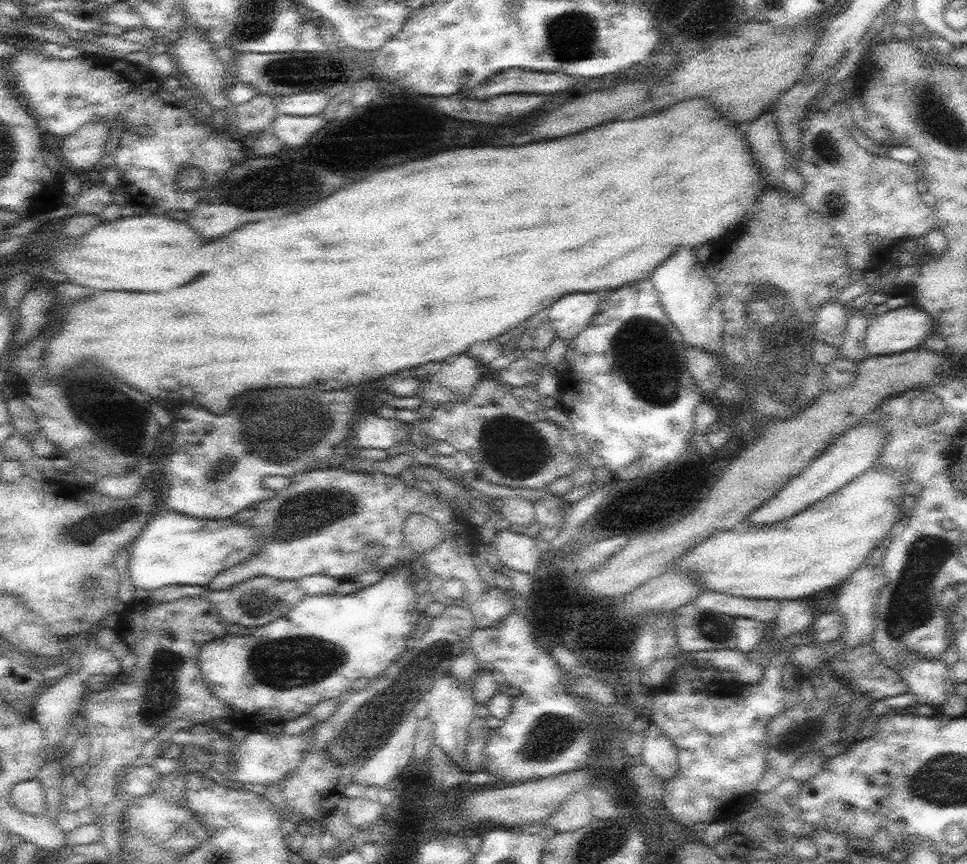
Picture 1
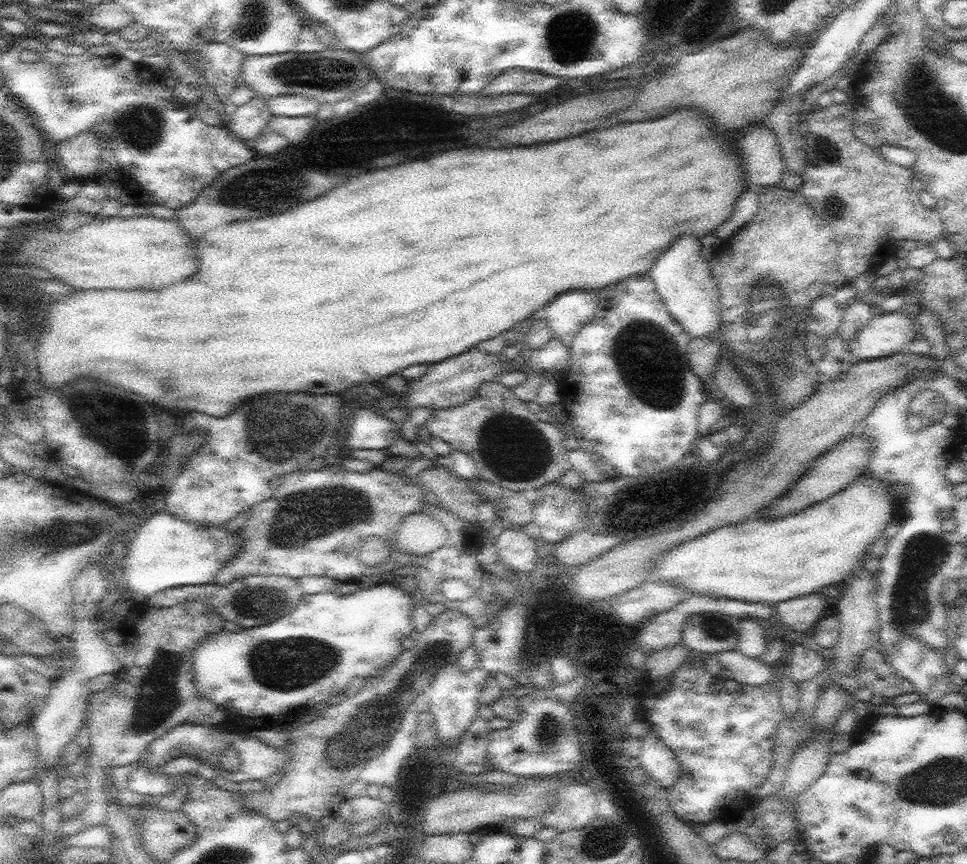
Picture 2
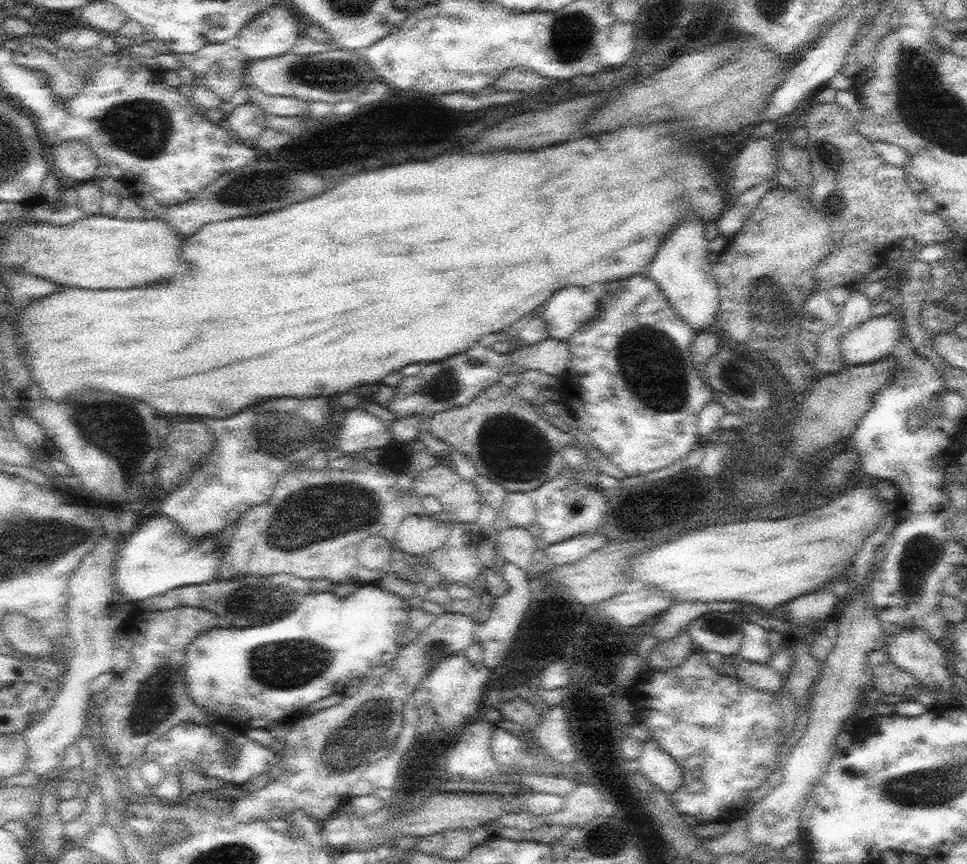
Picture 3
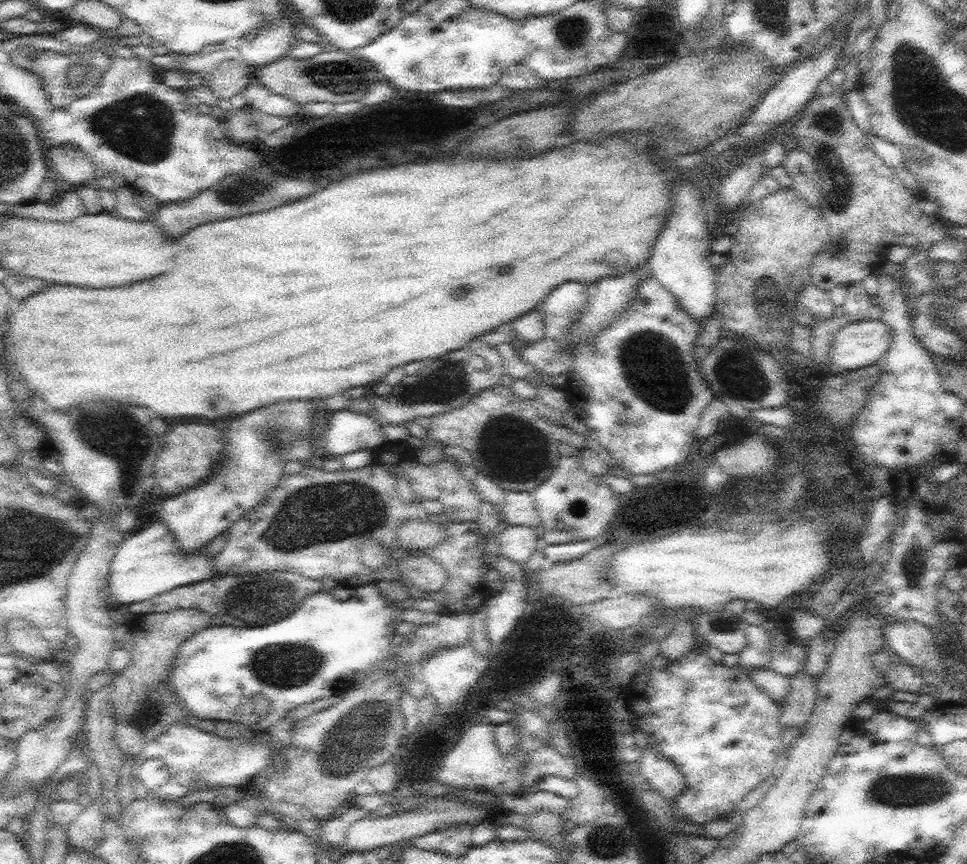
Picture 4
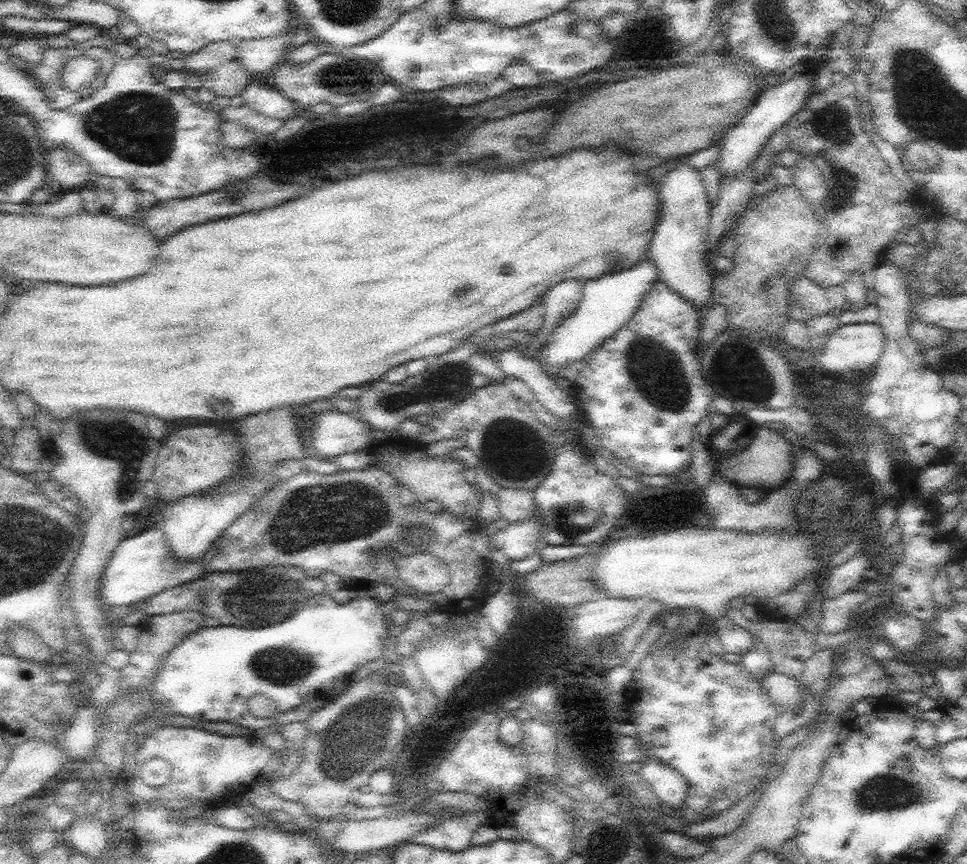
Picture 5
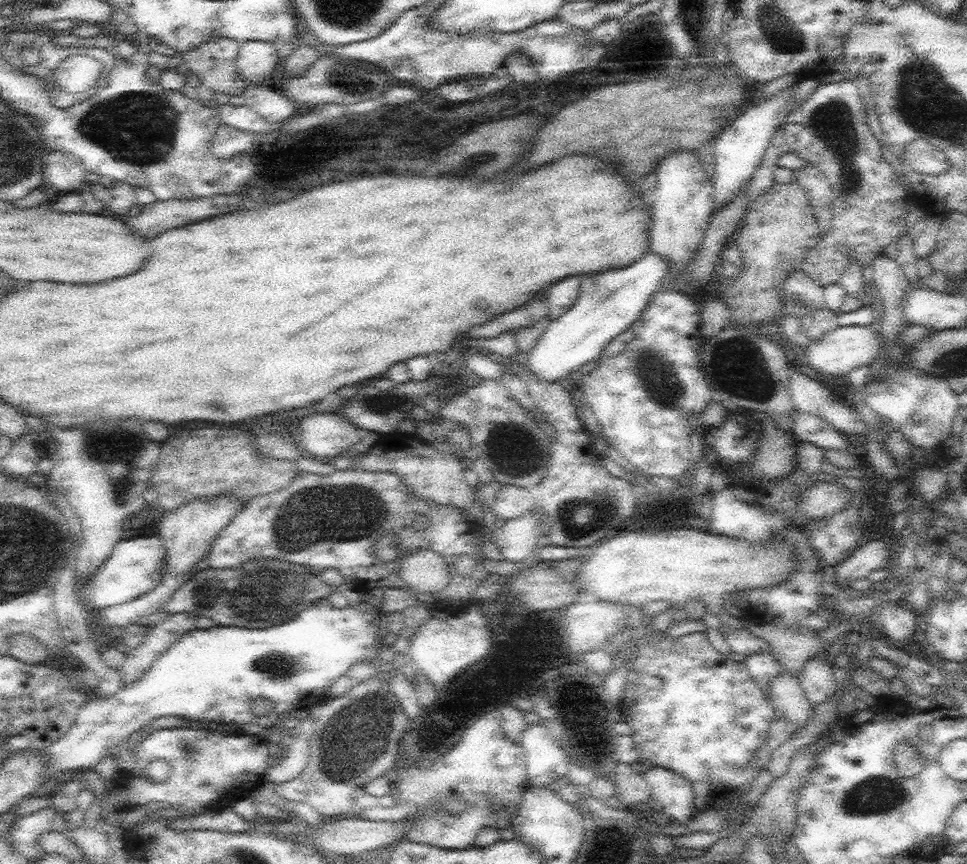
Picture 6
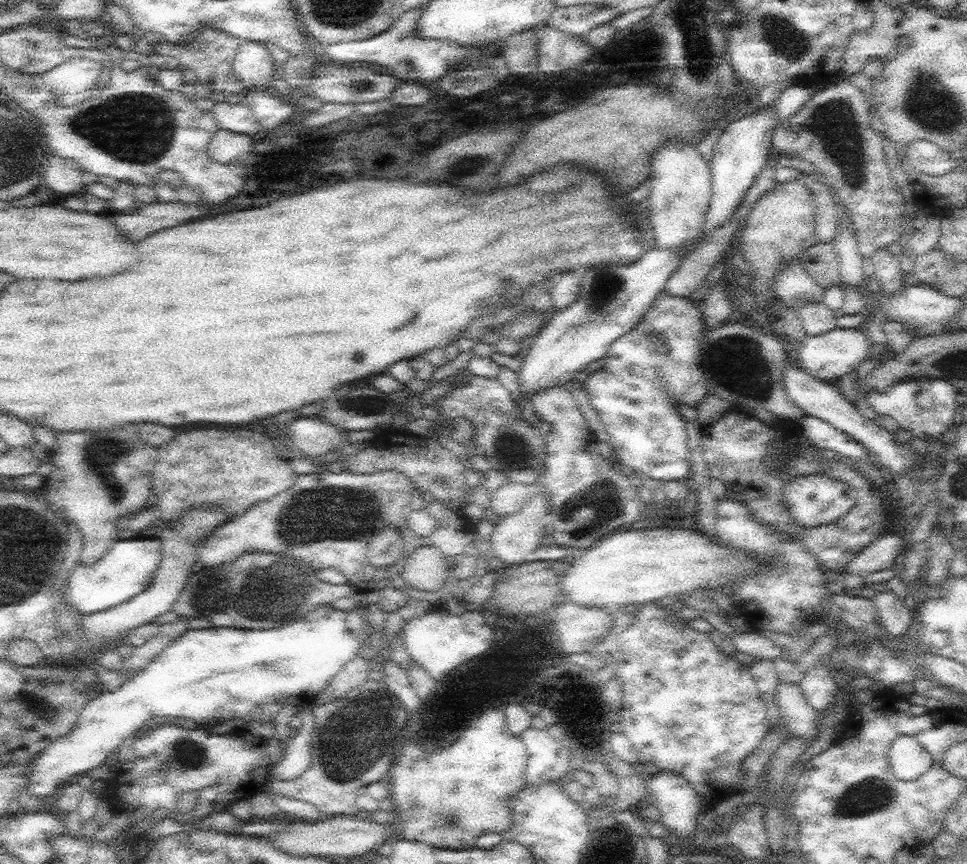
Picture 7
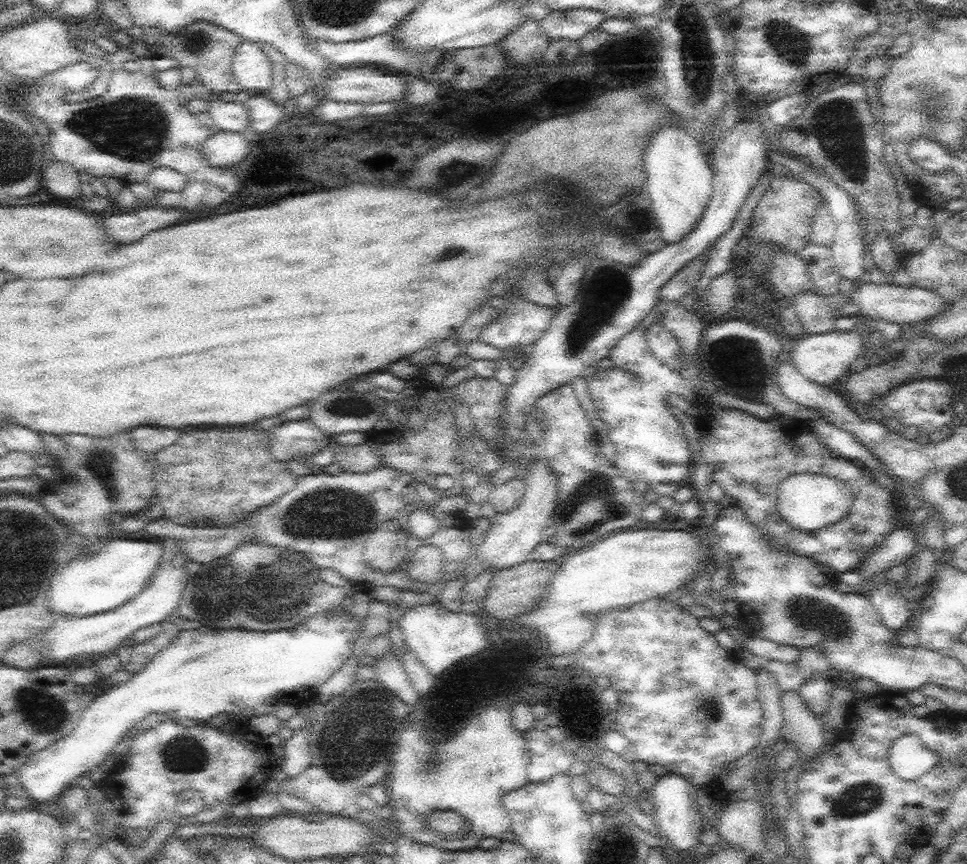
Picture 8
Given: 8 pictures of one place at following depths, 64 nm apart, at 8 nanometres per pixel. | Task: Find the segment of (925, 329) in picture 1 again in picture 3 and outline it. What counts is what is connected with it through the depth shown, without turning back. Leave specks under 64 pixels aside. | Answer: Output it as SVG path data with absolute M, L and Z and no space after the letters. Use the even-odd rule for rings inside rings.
M889 316L871 318L841 336L841 358L851 366L865 366L887 358L897 346L905 328Z

